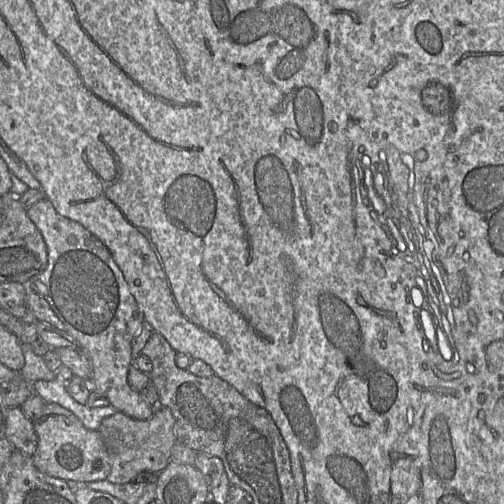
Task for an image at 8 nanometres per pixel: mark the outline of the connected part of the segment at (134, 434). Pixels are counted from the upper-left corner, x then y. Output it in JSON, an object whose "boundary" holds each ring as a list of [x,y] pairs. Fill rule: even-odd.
{"boundary":[[[158,407],[146,420],[134,419],[122,412],[106,417],[99,426],[99,433],[109,455],[111,470],[107,479],[111,483],[133,482],[142,471],[160,473],[170,462],[171,450],[176,442],[175,418],[168,407]]]}

